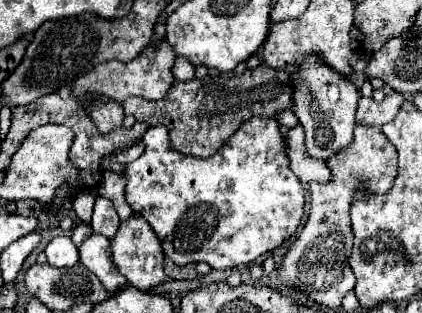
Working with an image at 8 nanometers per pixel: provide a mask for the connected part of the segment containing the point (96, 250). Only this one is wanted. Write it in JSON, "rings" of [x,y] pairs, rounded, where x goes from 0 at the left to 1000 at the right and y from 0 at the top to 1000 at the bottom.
{"rings":[[[246,751],[209,757],[185,789],[185,808],[190,808],[190,847],[199,847],[213,872],[223,872],[237,891],[237,904],[246,911],[246,923],[256,923],[256,936],[275,936],[280,917],[303,904],[299,885],[265,840],[261,783]]]}

